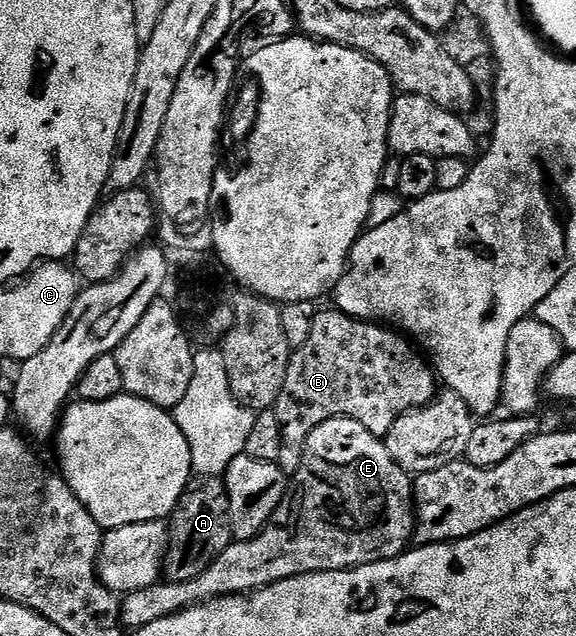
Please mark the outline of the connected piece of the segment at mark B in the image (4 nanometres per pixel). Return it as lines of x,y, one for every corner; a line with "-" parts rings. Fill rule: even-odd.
337,308
319,309
308,344
291,353
288,376
274,405
282,429
278,467
287,476
295,474
308,436
330,418
351,418
364,424
368,432
385,436
400,416
429,406
439,390
435,367
407,335
386,324
353,318

